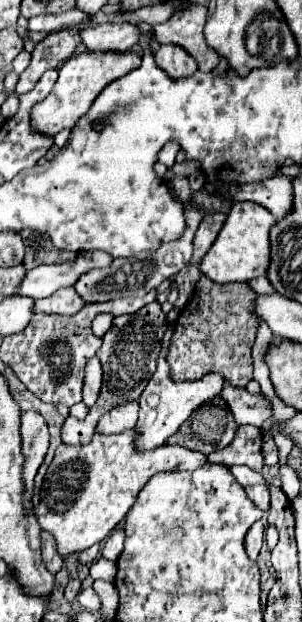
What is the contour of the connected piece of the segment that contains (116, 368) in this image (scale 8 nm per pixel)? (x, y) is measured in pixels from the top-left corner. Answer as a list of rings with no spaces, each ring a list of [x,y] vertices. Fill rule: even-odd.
[[[151,302],[143,306],[135,316],[119,316],[113,320],[111,330],[103,336],[103,344],[97,352],[97,358],[103,366],[103,386],[99,400],[89,408],[89,414],[83,420],[69,416],[63,424],[63,442],[65,444],[87,444],[93,436],[93,428],[97,420],[123,402],[133,402],[141,396],[147,386],[147,380],[155,372],[155,362],[161,350],[161,340],[167,330],[165,314],[159,302]]]

